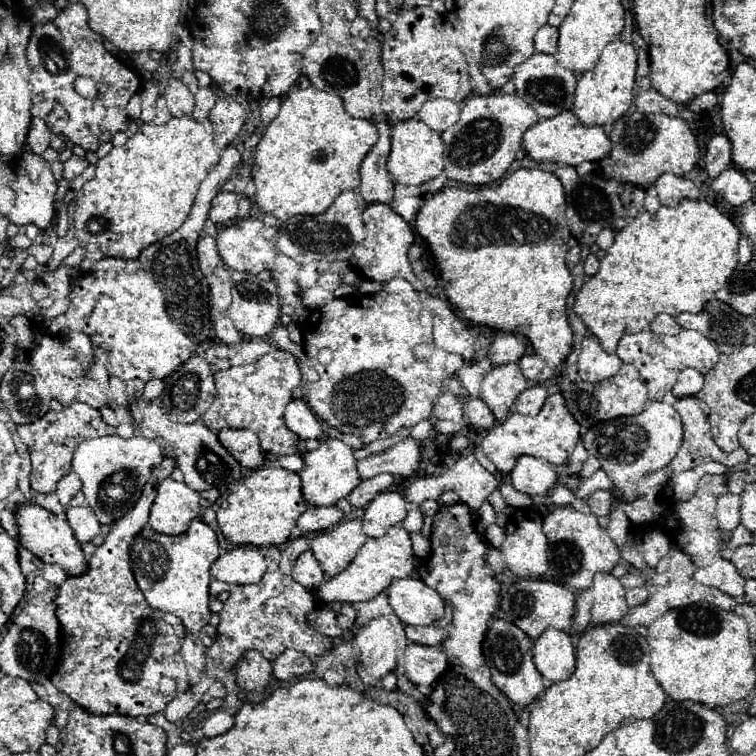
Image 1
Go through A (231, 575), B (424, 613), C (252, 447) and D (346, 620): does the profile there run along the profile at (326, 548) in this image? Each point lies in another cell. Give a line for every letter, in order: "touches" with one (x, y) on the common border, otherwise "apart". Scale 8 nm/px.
A: apart
B: apart
C: apart
D: apart

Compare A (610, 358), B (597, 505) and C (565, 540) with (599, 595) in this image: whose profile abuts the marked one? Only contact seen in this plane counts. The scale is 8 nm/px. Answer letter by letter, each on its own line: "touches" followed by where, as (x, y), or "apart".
A: apart
B: apart
C: touches (596, 573)

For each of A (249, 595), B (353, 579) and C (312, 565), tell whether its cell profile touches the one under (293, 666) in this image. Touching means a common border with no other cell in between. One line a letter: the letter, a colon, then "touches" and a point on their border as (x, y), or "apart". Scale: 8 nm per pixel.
A: touches (295, 649)
B: apart
C: apart

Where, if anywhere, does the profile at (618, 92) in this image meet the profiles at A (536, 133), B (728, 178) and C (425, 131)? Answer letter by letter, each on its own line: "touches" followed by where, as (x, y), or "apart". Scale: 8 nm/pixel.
A: touches (584, 123)
B: apart
C: apart

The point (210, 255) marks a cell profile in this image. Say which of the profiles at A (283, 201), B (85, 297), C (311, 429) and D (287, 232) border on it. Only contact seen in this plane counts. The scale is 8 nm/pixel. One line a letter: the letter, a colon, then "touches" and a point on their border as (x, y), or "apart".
A: apart
B: touches (198, 260)
C: apart
D: apart

